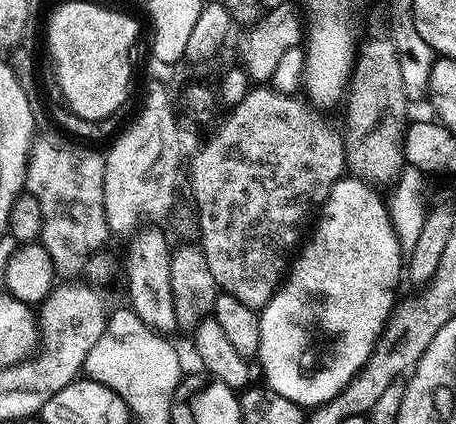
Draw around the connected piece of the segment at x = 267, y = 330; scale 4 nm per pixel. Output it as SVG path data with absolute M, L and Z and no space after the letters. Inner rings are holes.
M342 176L333 185L327 200L321 205L321 209L316 215L315 225L312 227L312 230L314 229L313 235L310 236L309 243L307 243L307 238L304 245L300 247L299 253L292 259L281 285L277 287L277 291L271 296L267 305L259 311L261 323L259 324L259 352L256 361L261 362L261 370L265 373L264 385L268 386L270 390L279 392L279 396L287 396L287 400L291 400L299 407L312 408L323 405L324 402L335 397L357 375L361 366L367 360L367 356L373 351L373 345L377 343L377 337L381 335L385 321L393 313L394 305L398 301L397 281L403 278L403 257L397 243L396 234L393 232L386 199L384 197L379 198L376 193L378 194L378 191L368 183L352 176Z

